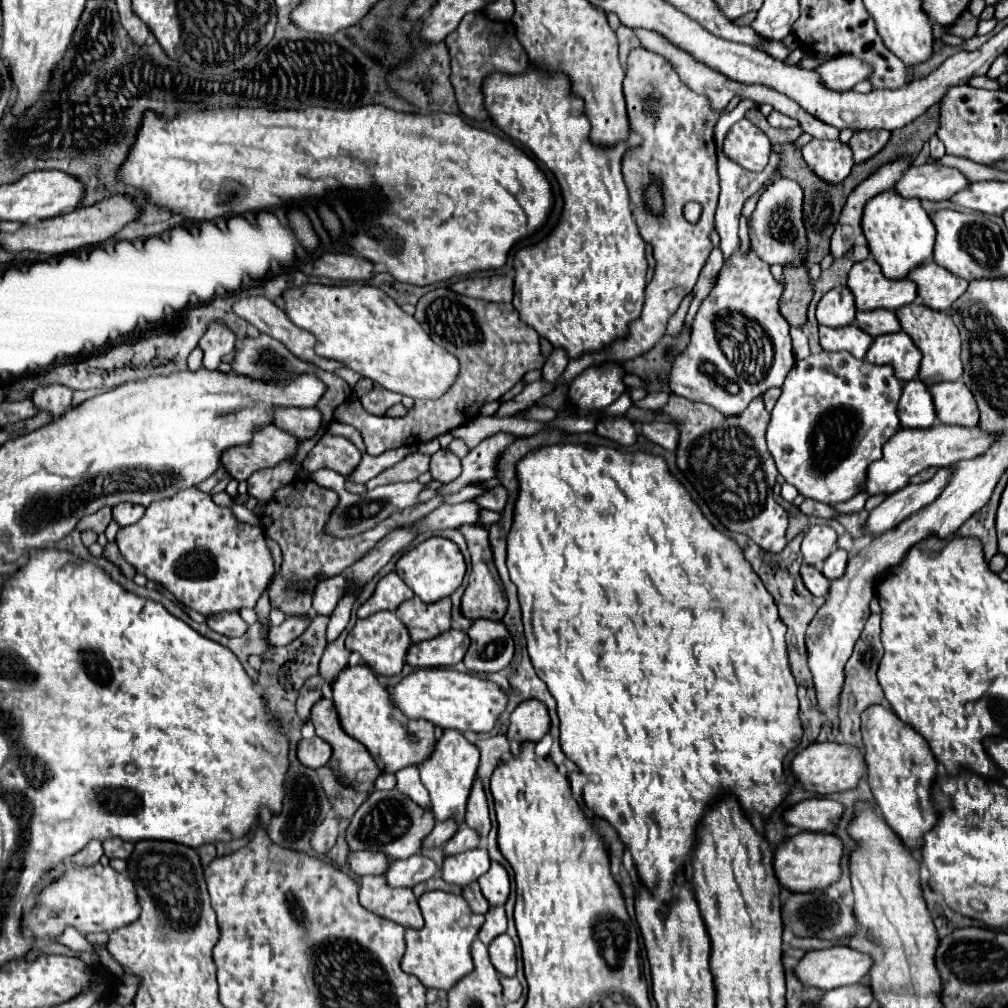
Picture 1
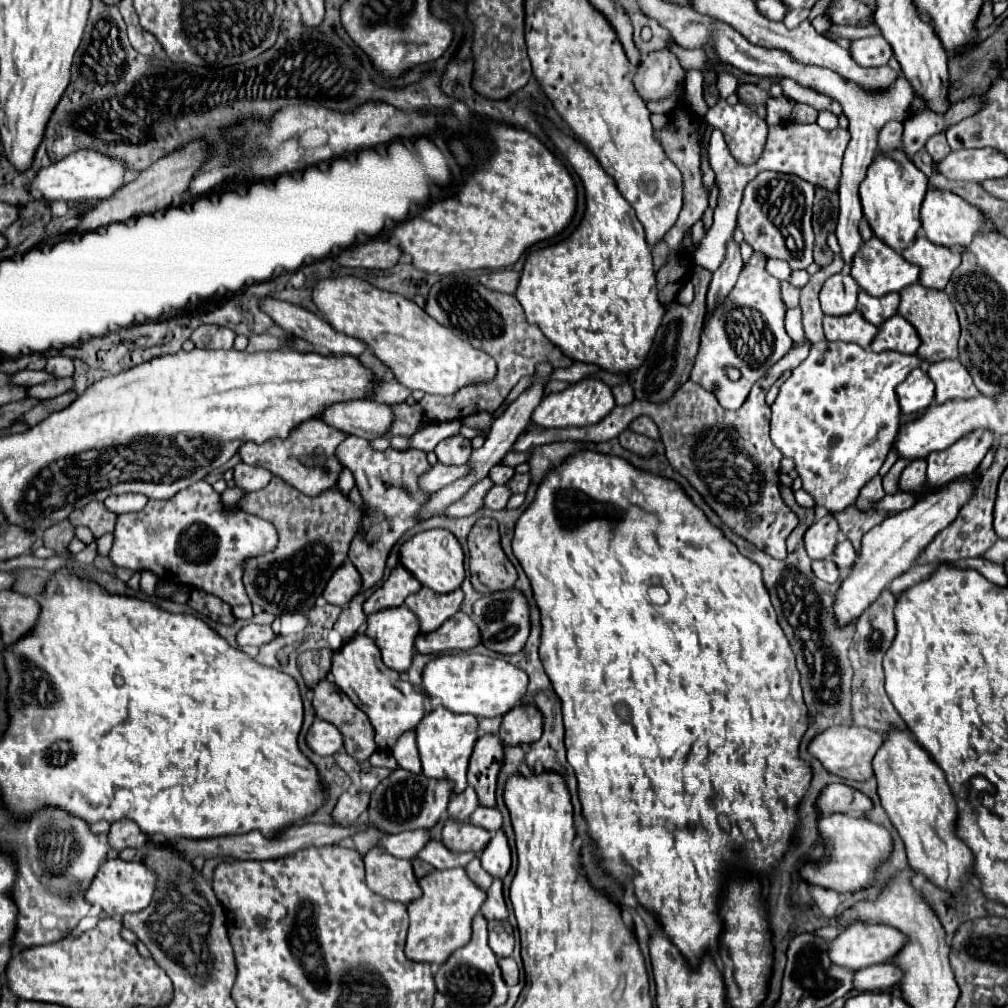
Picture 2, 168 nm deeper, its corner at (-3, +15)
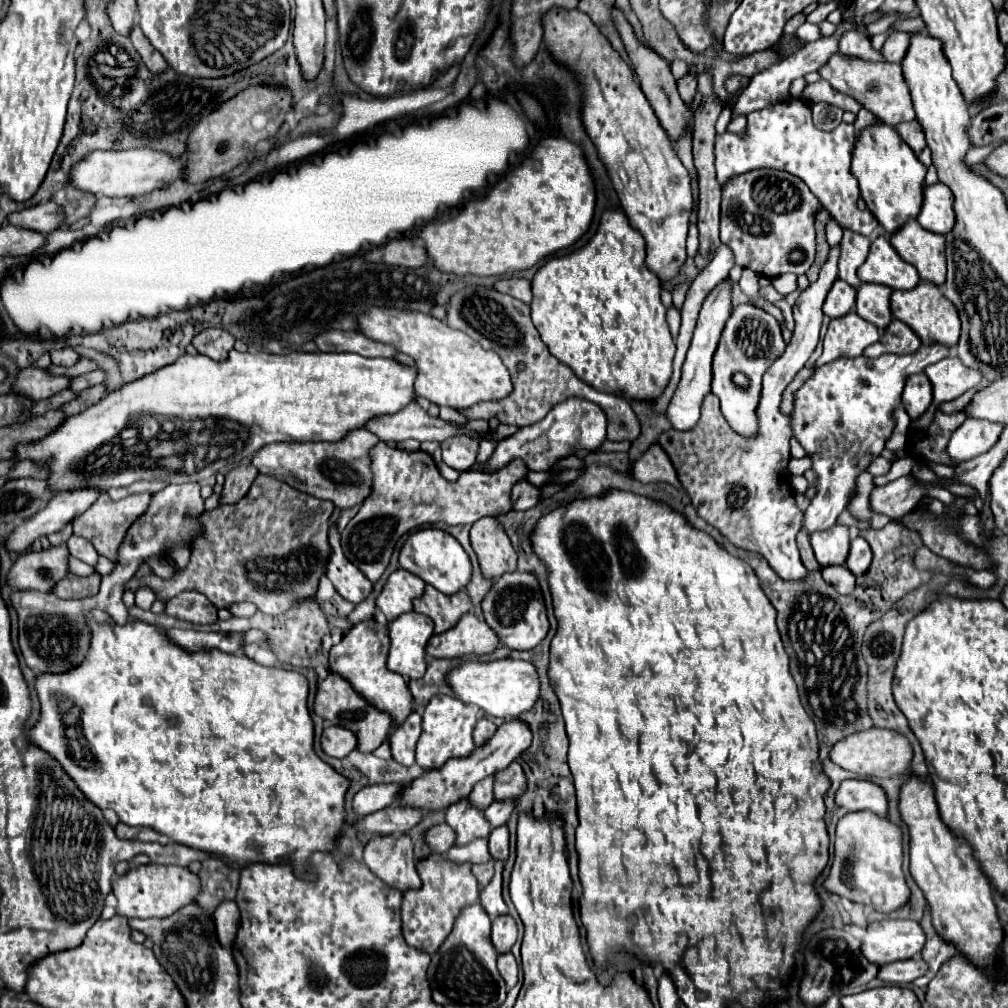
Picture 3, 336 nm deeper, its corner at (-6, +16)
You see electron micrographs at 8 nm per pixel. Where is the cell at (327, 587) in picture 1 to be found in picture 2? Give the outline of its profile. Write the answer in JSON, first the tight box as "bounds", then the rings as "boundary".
{"bounds":[323,561,361,607],"boundary":[[[345,561],[341,569],[337,569],[337,573],[333,573],[333,577],[327,581],[323,597],[327,599],[327,603],[343,607],[357,595],[359,587],[361,587],[359,571],[353,567],[351,561]]]}

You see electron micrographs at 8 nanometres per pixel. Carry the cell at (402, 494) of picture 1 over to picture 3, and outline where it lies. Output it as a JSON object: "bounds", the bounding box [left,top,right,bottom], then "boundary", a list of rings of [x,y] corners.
{"bounds":[472,398,606,472],"boundary":[[[568,398],[566,402],[552,408],[552,412],[548,412],[548,416],[544,420],[540,420],[538,424],[520,428],[514,436],[500,440],[496,444],[492,458],[486,464],[474,464],[472,470],[494,472],[494,470],[504,468],[504,464],[508,464],[510,460],[520,458],[526,462],[526,466],[530,470],[550,472],[558,460],[576,456],[580,452],[594,452],[602,446],[604,440],[606,440],[606,416],[600,410],[600,406],[596,406],[588,400]]]}

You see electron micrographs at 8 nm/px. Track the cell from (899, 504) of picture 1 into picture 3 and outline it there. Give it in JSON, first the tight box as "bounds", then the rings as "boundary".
{"bounds":[948,418,1002,462],"boundary":[[[968,418],[950,438],[948,454],[954,462],[966,462],[984,454],[1000,438],[1002,424]]]}

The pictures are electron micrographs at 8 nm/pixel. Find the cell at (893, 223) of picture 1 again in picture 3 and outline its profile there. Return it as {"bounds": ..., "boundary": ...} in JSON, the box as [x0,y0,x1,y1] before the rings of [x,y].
{"bounds":[850,122,926,234],"boundary":[[[880,122],[872,128],[864,128],[864,132],[856,136],[850,168],[852,176],[856,176],[858,180],[860,194],[868,210],[876,216],[876,220],[884,226],[888,234],[896,232],[900,224],[918,216],[926,166],[916,158],[912,148],[908,148],[908,144],[904,144],[904,140],[896,136],[892,126]]]}

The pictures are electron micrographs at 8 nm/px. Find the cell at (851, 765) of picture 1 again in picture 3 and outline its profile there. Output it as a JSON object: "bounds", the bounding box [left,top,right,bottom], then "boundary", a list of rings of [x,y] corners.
{"bounds":[830,728,914,778],"boundary":[[[870,728],[870,730],[856,732],[856,734],[848,736],[846,740],[840,740],[832,748],[830,758],[834,764],[858,774],[860,778],[892,778],[892,776],[900,776],[900,774],[910,772],[914,752],[912,752],[908,738],[904,738],[900,732]]]}

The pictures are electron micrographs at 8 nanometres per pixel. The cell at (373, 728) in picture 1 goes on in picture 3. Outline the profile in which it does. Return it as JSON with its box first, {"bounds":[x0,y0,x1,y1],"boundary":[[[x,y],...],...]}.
{"bounds":[330,620,412,728],"boundary":[[[376,620],[360,622],[356,626],[352,626],[338,644],[332,646],[332,650],[330,650],[330,670],[340,674],[342,678],[346,678],[352,684],[352,688],[358,694],[362,694],[370,704],[388,712],[392,716],[394,728],[396,728],[412,712],[412,694],[408,690],[406,680],[400,674],[390,672],[386,668],[388,648],[390,648],[388,626],[382,626]]]}

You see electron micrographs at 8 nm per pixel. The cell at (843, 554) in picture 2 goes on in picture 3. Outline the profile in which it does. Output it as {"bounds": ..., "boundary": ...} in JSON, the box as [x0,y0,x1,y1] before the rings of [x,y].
{"bounds":[846,536,872,576],"boundary":[[[856,536],[856,538],[850,542],[850,556],[848,556],[846,566],[850,568],[850,572],[852,572],[854,576],[862,576],[862,574],[866,574],[866,570],[870,568],[870,562],[872,562],[870,544],[868,544],[862,536]]]}

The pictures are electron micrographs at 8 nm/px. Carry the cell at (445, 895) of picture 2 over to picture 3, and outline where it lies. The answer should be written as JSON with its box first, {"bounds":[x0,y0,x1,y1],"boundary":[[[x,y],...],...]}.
{"bounds":[402,854,478,954],"boundary":[[[430,854],[416,864],[422,878],[420,890],[408,890],[402,896],[402,932],[410,946],[434,954],[446,936],[452,932],[456,912],[478,900],[478,882],[472,874],[472,864],[452,864],[442,854]]]}

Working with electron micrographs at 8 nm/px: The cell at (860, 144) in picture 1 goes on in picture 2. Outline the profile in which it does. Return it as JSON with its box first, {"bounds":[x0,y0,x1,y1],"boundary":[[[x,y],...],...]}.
{"bounds":[879,121,903,149],"boundary":[[[889,121],[879,133],[879,149],[895,149],[901,143],[901,133],[903,133],[903,123]]]}

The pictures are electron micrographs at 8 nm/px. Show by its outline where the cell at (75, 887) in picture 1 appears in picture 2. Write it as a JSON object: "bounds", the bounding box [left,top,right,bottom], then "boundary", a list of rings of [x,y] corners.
{"bounds":[85,857,155,917],"boundary":[[[117,857],[101,863],[97,875],[93,877],[93,881],[85,891],[85,899],[91,901],[91,905],[99,905],[111,917],[145,909],[151,903],[153,889],[155,889],[155,875],[149,869],[145,869],[137,861],[123,861]]]}

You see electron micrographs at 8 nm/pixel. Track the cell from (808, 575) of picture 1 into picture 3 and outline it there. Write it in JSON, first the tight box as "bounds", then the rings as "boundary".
{"bounds":[822,566,856,596],"boundary":[[[828,566],[822,568],[822,578],[836,588],[836,592],[848,596],[856,588],[856,576],[846,566]]]}

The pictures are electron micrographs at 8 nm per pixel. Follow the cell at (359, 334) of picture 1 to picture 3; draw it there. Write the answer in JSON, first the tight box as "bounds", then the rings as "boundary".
{"bounds":[360,308,512,410],"boundary":[[[370,308],[360,316],[360,330],[368,338],[384,344],[392,344],[398,352],[416,360],[416,394],[438,406],[450,406],[454,410],[470,408],[478,402],[498,402],[512,392],[512,382],[500,356],[492,350],[484,350],[476,340],[464,332],[450,328],[446,322],[426,316],[422,312],[394,310],[394,308]]]}

